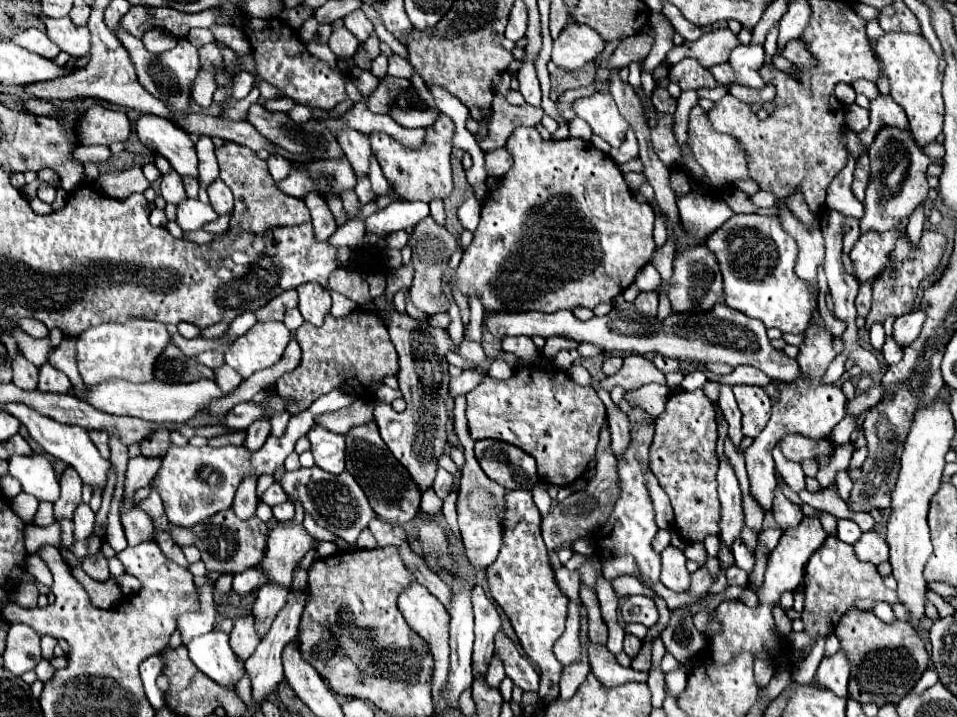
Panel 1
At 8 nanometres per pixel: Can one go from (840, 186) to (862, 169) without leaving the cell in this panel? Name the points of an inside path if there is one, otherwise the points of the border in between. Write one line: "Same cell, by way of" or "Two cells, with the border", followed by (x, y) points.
Two cells, with the border (856, 162), (856, 169), (854, 170), (851, 191), (853, 192), (853, 195), (856, 197), (856, 200), (859, 200), (862, 204), (864, 204)

